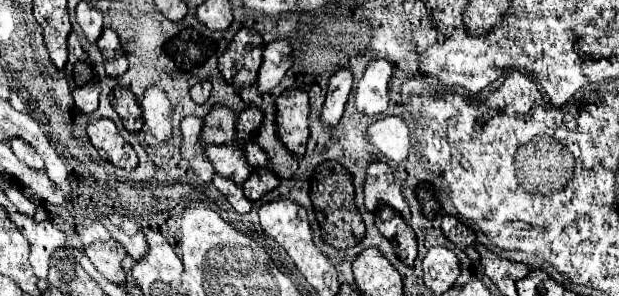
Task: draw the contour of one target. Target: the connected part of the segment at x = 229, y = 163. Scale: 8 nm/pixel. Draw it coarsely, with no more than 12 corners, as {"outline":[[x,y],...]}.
{"outline":[[209,145],[215,173],[243,185],[251,169],[233,145]]}

